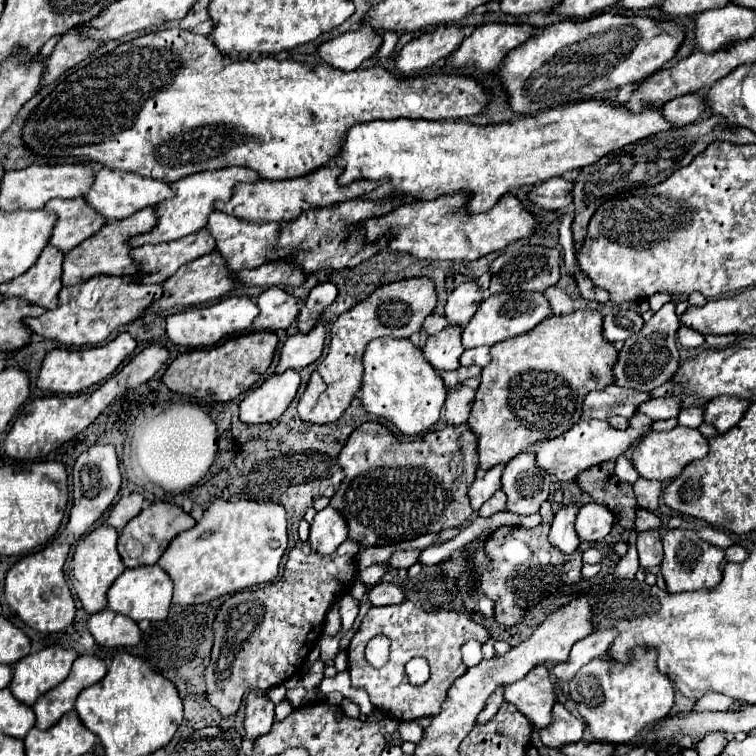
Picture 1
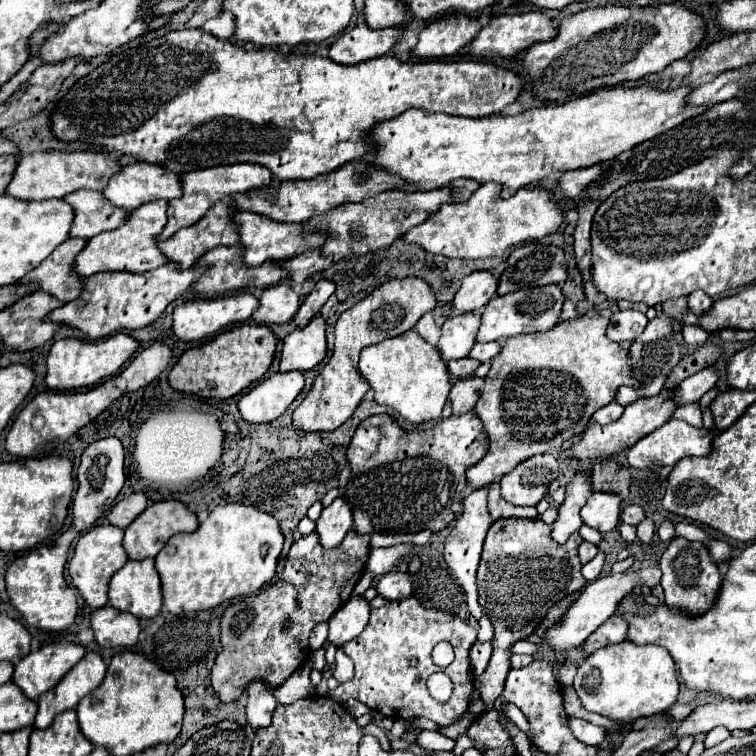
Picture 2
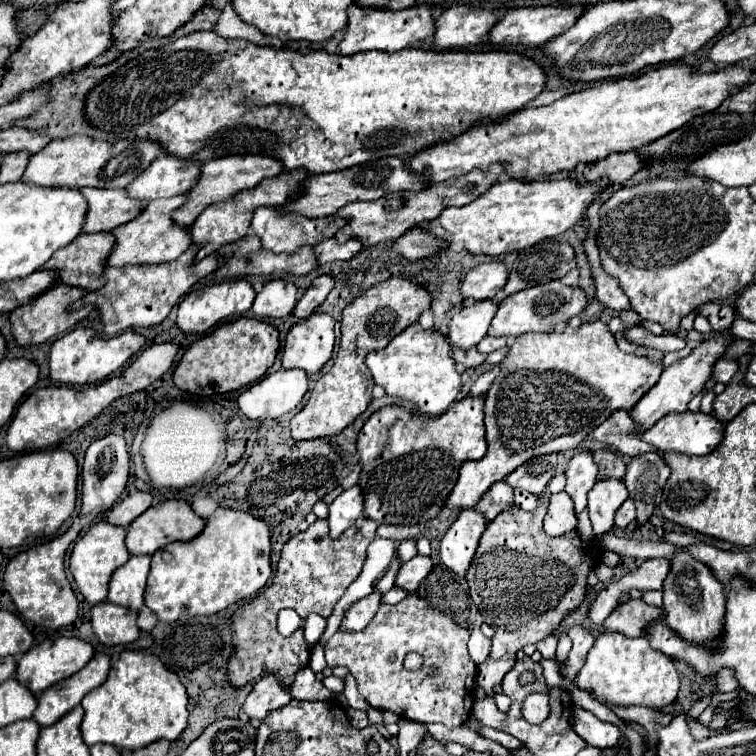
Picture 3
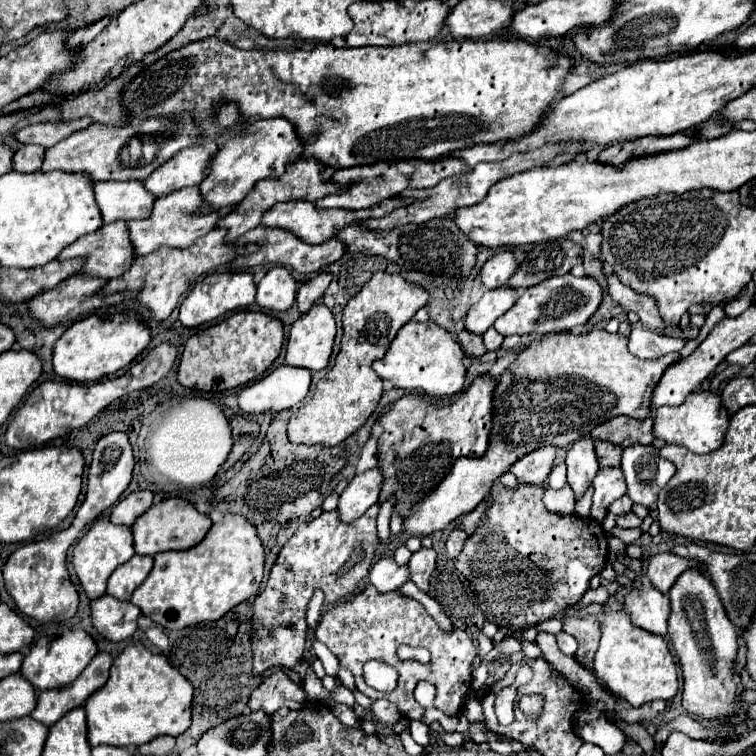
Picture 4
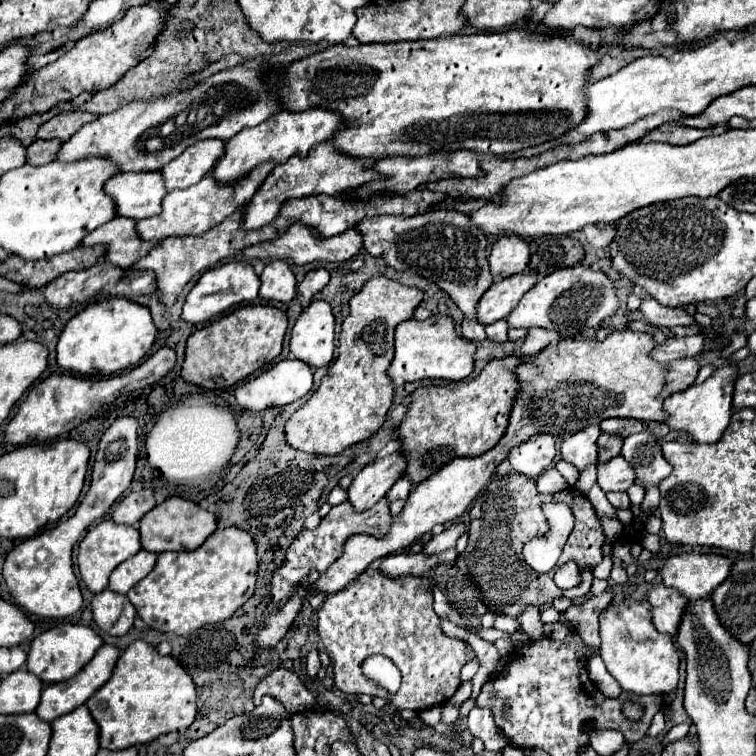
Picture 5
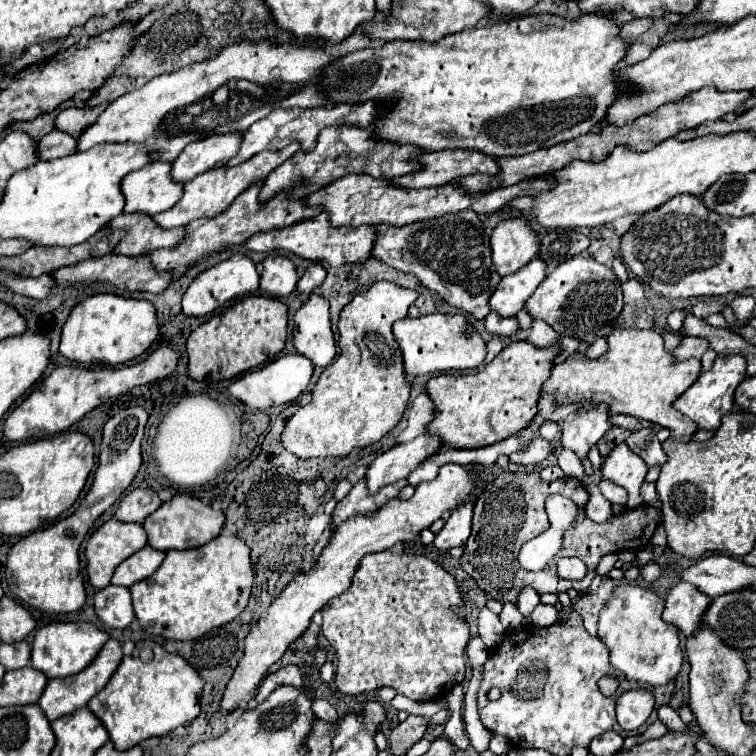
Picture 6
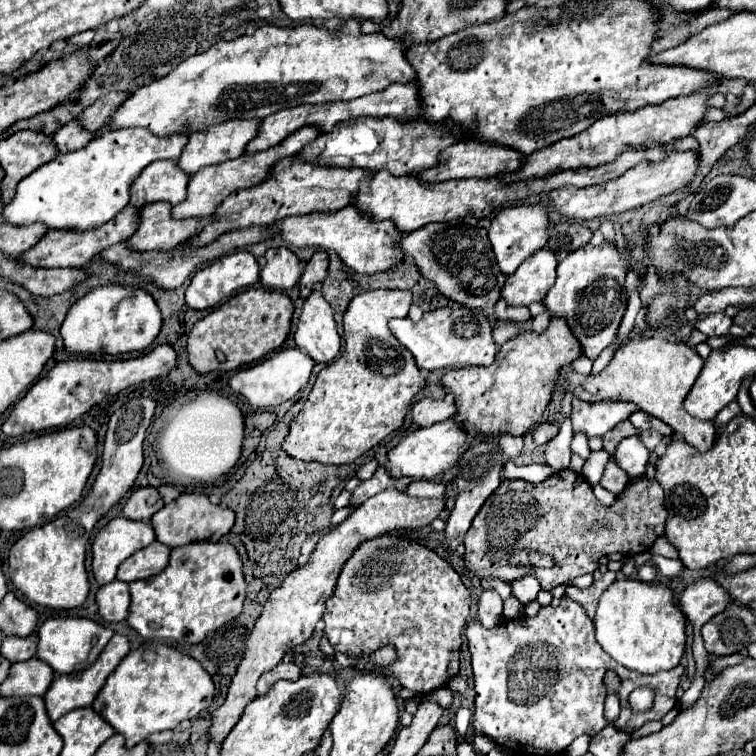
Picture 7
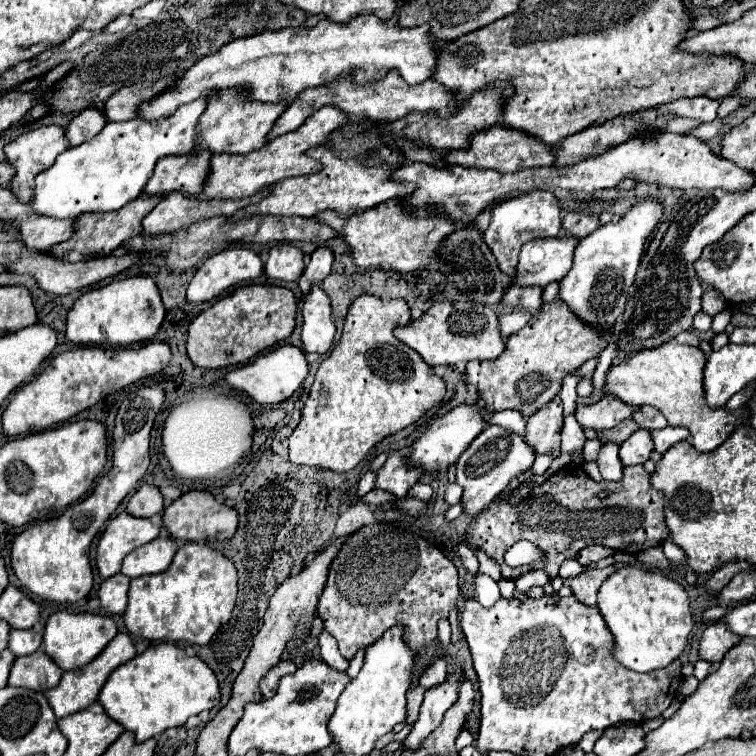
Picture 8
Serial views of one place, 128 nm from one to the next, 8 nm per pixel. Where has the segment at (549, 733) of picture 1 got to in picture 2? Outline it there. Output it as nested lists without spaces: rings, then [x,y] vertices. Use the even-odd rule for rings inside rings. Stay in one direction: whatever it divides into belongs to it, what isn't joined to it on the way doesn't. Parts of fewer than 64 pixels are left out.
[[[506,703],[504,706],[505,715],[512,720],[522,731],[528,734],[528,720],[522,714],[520,709],[512,703]],[[570,718],[570,728],[574,732],[574,736],[584,742],[584,744],[592,744],[592,746],[598,746],[604,736],[606,736],[606,730],[600,728],[600,726],[594,726],[586,720],[580,720],[580,718]]]

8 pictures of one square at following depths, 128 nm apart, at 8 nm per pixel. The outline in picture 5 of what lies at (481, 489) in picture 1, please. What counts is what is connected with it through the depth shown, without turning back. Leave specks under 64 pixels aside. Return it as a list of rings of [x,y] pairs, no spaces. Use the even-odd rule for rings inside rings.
[[[402,550],[398,554],[390,554],[388,558],[382,560],[380,570],[386,576],[406,576],[406,574],[414,574],[414,576],[424,576],[429,570],[438,564],[438,562],[452,562],[456,560],[456,552],[454,550],[444,550],[440,554],[432,554],[426,556],[422,552],[412,554],[410,550]]]

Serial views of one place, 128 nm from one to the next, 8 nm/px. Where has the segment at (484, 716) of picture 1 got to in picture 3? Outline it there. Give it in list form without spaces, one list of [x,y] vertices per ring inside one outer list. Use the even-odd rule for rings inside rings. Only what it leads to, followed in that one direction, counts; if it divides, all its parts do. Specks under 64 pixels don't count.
[[[538,496],[538,506],[532,512],[524,512],[518,506],[510,506],[502,510],[492,522],[488,522],[486,532],[478,542],[474,564],[470,564],[466,572],[470,596],[476,602],[484,622],[494,628],[490,656],[486,658],[486,662],[478,666],[478,678],[476,678],[478,684],[488,692],[488,696],[494,694],[494,686],[500,684],[504,674],[516,664],[516,652],[520,648],[524,648],[526,644],[536,644],[546,636],[550,636],[558,628],[562,618],[582,604],[582,600],[586,598],[588,574],[600,562],[598,538],[584,542],[576,530],[556,538],[544,532],[542,518],[546,514],[546,506],[548,506],[548,496]]]

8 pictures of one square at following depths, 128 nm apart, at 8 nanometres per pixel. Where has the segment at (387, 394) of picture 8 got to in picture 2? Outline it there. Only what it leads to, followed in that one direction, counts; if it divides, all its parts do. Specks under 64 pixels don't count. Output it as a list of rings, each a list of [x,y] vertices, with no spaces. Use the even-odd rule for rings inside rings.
[[[392,278],[378,286],[370,296],[346,310],[336,322],[334,354],[320,370],[320,386],[312,386],[306,400],[294,410],[292,424],[302,432],[328,432],[342,426],[358,408],[370,384],[358,370],[358,356],[362,348],[394,338],[414,328],[422,314],[432,312],[436,306],[434,292],[420,278]]]

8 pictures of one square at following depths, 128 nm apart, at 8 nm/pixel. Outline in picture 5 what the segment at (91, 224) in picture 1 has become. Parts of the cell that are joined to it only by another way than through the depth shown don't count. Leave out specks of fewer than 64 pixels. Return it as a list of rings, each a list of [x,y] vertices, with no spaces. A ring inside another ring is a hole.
[[[120,172],[106,182],[106,192],[114,198],[118,216],[126,216],[132,220],[150,218],[162,212],[162,198],[166,196],[166,188],[162,184],[162,172]]]

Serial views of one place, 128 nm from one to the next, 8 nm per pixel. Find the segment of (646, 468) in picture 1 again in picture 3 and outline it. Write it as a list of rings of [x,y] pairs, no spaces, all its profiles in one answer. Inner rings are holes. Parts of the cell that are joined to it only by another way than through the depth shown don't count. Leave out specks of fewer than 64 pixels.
[[[686,410],[682,414],[676,414],[676,412],[666,414],[662,420],[658,420],[652,428],[648,428],[642,434],[642,440],[652,444],[660,452],[674,450],[688,456],[702,456],[702,454],[710,454],[722,442],[722,436],[724,436],[724,424],[716,420],[714,414],[704,414],[700,410],[696,412]]]

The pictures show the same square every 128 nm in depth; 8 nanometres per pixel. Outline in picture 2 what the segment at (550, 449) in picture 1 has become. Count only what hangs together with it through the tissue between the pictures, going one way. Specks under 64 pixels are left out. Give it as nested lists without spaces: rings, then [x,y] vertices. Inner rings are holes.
[[[668,384],[660,390],[658,396],[652,396],[652,398],[640,398],[638,402],[632,402],[624,408],[624,414],[614,422],[614,424],[608,424],[608,426],[600,426],[596,424],[594,420],[588,424],[586,432],[580,436],[580,440],[576,440],[570,448],[570,454],[578,460],[600,460],[600,458],[608,458],[612,454],[618,454],[630,446],[634,446],[640,438],[644,438],[646,434],[650,434],[652,430],[660,428],[664,422],[668,422],[674,414],[674,410],[678,408],[678,402],[674,400],[674,392],[676,388],[670,388]]]

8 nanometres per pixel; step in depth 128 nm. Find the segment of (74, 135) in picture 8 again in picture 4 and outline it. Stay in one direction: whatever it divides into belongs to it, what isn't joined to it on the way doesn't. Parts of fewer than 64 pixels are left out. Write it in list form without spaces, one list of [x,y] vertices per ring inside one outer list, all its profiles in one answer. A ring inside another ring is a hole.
[[[22,146],[14,156],[14,170],[18,172],[36,172],[42,166],[44,160],[44,148],[42,146]]]

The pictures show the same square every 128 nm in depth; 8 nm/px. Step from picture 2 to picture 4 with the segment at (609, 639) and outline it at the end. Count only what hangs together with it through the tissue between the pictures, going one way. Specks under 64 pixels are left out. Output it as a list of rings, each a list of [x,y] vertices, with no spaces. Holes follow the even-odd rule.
[[[642,578],[642,588],[632,590],[626,596],[624,610],[632,616],[632,622],[652,634],[666,636],[668,616],[670,616],[670,598],[658,592],[648,578]]]

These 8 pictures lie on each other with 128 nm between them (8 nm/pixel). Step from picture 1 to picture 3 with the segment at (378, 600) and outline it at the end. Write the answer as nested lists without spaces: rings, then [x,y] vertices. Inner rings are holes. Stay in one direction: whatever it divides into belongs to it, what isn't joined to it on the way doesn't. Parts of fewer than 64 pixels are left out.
[[[416,554],[412,560],[402,564],[398,578],[396,578],[396,586],[414,592],[414,590],[418,590],[420,582],[428,576],[430,570],[432,570],[432,558]]]

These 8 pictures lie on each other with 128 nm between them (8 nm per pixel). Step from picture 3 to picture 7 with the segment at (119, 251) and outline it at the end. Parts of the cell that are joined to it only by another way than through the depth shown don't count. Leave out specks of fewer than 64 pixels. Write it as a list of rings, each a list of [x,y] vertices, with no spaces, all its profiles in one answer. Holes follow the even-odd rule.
[[[300,128],[298,132],[294,132],[294,136],[290,136],[290,140],[284,140],[282,144],[278,144],[278,148],[268,148],[266,152],[256,152],[254,156],[240,156],[234,160],[226,160],[222,164],[212,164],[210,168],[202,168],[202,172],[196,172],[190,178],[188,184],[188,198],[172,208],[174,218],[204,218],[210,216],[210,212],[214,212],[214,208],[218,208],[218,204],[222,204],[222,200],[226,196],[230,196],[232,192],[238,192],[242,188],[252,188],[254,184],[258,184],[258,180],[262,180],[262,176],[266,176],[266,172],[270,172],[270,168],[274,168],[274,164],[280,158],[292,156],[296,152],[300,152],[312,138],[316,138],[320,132],[318,128]]]

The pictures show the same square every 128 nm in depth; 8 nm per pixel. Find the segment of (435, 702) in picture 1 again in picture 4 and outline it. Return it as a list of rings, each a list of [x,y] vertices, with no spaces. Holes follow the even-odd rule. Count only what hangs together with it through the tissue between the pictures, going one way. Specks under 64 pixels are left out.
[[[366,584],[360,592],[352,594],[348,600],[342,604],[334,604],[326,608],[322,614],[318,628],[316,628],[316,638],[324,642],[340,660],[340,666],[348,668],[354,678],[356,678],[356,688],[370,696],[372,700],[376,698],[386,698],[396,708],[400,714],[408,720],[420,720],[424,714],[424,708],[414,700],[414,688],[420,680],[428,680],[430,684],[436,686],[436,708],[442,710],[448,716],[456,716],[462,710],[462,704],[466,700],[466,692],[470,690],[470,674],[472,674],[472,660],[476,656],[476,648],[466,632],[442,632],[434,618],[424,610],[424,606],[408,596],[402,596],[400,590],[394,592],[384,592],[378,594],[372,584]],[[400,644],[408,646],[422,646],[430,650],[432,660],[436,660],[436,666],[426,666],[416,660],[400,660],[396,656],[396,648]],[[366,660],[384,660],[386,664],[394,666],[400,674],[398,688],[392,692],[378,692],[370,686],[366,686],[362,678],[362,666]]]

